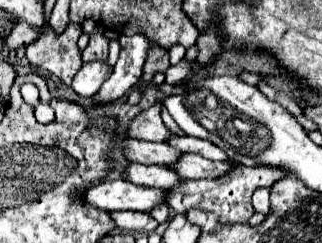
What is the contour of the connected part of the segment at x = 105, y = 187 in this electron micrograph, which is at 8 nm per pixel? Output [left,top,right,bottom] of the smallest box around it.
[85,180,161,212]

